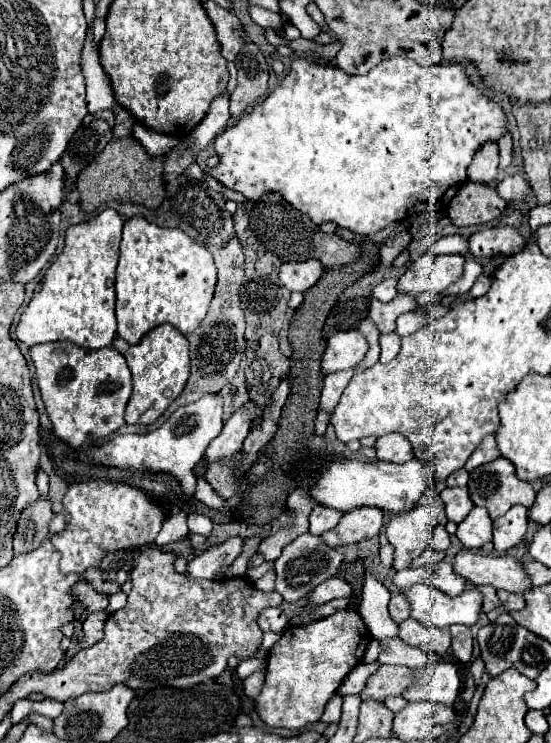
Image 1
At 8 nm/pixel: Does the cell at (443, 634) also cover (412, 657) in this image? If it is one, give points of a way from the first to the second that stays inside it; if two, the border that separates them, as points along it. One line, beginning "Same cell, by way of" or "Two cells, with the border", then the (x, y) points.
Two cells, with the border (399, 637), (406, 644), (408, 644), (408, 646), (419, 648), (422, 652), (425, 652), (426, 654), (431, 654), (432, 656), (438, 658)

